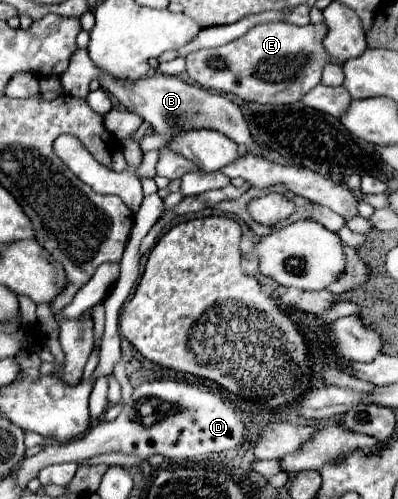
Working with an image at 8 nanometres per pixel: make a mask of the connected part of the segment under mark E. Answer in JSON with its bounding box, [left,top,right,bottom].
[186,22,328,104]

